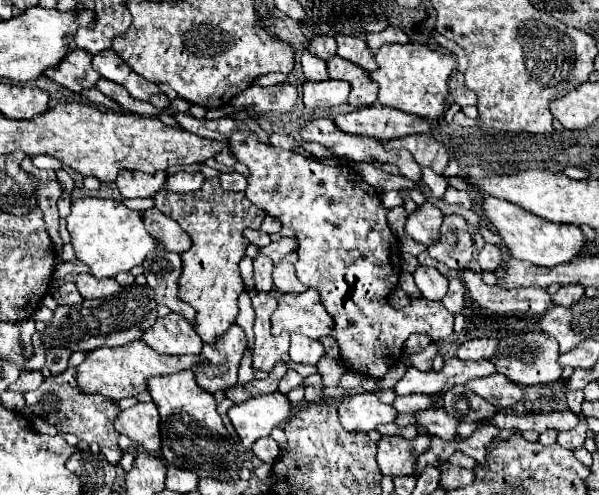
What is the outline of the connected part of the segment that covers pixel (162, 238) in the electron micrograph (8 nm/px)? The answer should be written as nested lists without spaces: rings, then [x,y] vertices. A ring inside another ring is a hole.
[[[145,209],[141,211],[143,223],[147,227],[147,231],[159,239],[157,243],[161,243],[167,251],[175,251],[175,253],[185,253],[191,247],[191,239],[189,235],[179,227],[177,221],[173,221],[171,217],[163,215],[161,211],[153,209]]]

